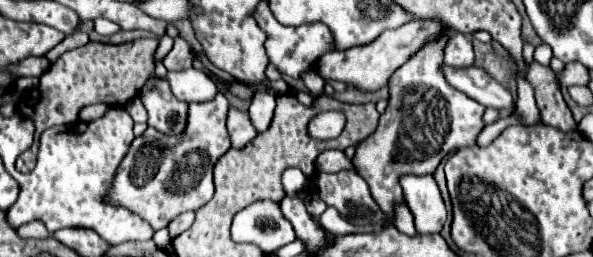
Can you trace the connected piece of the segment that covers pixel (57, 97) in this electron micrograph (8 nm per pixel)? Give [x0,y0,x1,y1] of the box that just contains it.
[17,38,157,172]

